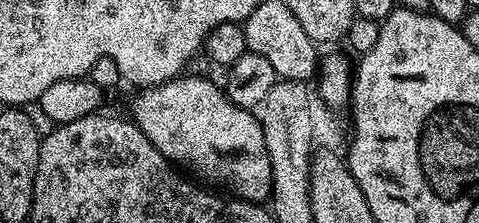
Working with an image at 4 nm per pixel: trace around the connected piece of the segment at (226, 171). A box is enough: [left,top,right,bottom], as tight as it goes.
[134,76,273,203]

